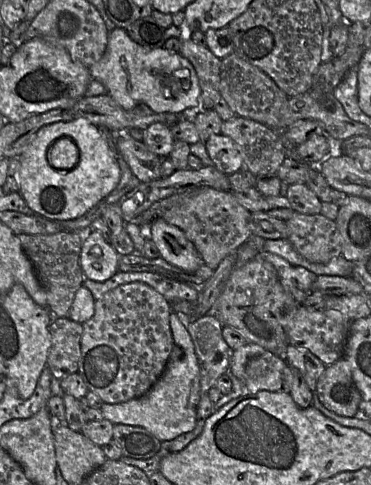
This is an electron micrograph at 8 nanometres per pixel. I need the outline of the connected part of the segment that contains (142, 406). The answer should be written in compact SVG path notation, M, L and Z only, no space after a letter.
M172 312L170 327L173 336L172 353L163 374L154 386L139 398L118 404L103 403L100 408L104 419L114 425L143 427L161 442L172 441L195 428L197 406L200 400L200 367L187 329L187 321Z

